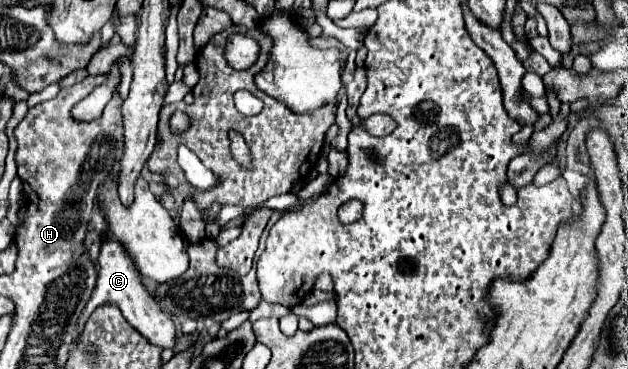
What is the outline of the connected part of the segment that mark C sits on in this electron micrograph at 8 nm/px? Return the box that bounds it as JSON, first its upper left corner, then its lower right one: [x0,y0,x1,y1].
[76,236,175,348]

